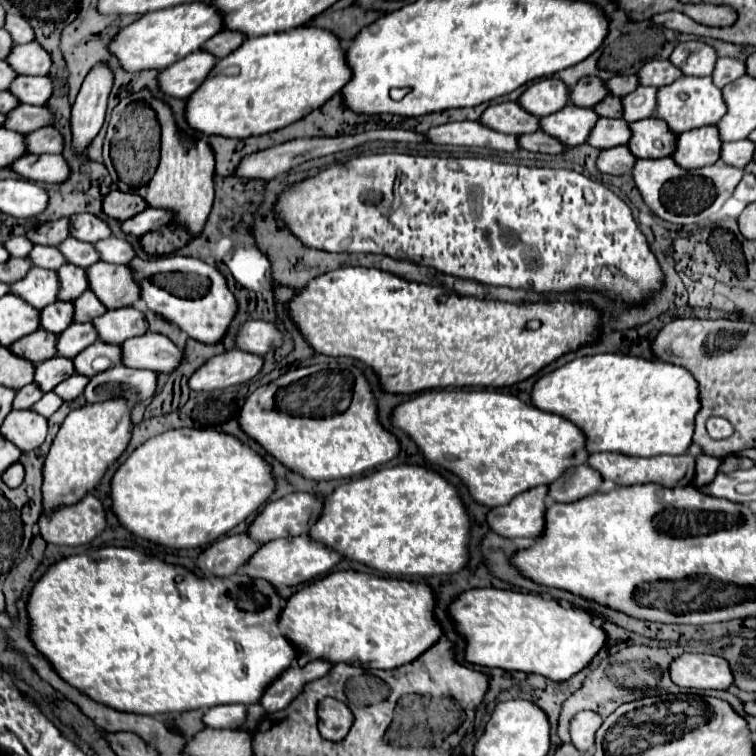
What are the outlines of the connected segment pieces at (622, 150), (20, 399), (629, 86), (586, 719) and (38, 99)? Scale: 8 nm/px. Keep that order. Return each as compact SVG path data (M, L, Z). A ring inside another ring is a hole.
M625 145L603 149L597 157L597 169L601 173L609 173L609 175L629 173L633 169L633 163L635 163L635 157L631 155L631 151Z
M31 383L31 385L25 385L25 387L21 387L19 391L17 391L17 395L15 395L15 399L13 399L13 409L29 409L35 401L39 401L41 399L41 389L35 385L35 383Z
M615 75L609 81L605 81L605 87L609 87L607 91L611 91L611 95L623 97L629 91L633 91L635 87L639 87L639 83L637 83L635 75Z
M581 711L571 719L571 741L583 753L593 747L595 731L601 727L601 715L593 711Z
M17 75L13 79L13 87L9 87L9 93L15 95L19 103L29 103L29 105L45 105L47 99L51 97L53 85L49 77L25 77Z

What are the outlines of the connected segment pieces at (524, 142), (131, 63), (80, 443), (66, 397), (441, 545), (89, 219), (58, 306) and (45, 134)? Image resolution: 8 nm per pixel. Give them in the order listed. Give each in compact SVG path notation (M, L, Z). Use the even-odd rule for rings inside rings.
M535 131L529 135L519 135L519 149L527 151L539 151L539 153L561 153L565 145L561 145L557 139L551 139L543 131Z
M185 3L139 17L137 21L119 29L117 35L113 35L113 39L109 41L107 49L129 73L165 69L177 59L183 59L189 53L197 51L207 39L217 35L221 29L221 15L209 3Z
M111 399L107 403L87 403L65 417L43 467L43 507L47 511L59 505L73 505L99 485L107 467L119 459L131 439L129 413L125 399Z
M71 375L69 379L61 381L53 391L63 399L63 401L71 401L75 397L79 397L85 389L85 385L89 383L89 377L83 377L83 375Z
M397 465L343 483L325 495L323 513L307 535L349 561L403 579L457 573L469 559L469 527L453 485L429 467Z
M81 213L81 215L69 217L69 225L71 225L69 237L75 237L85 243L95 243L99 239L107 239L111 233L107 223L103 223L101 219L97 219L91 213Z
M51 303L41 309L41 329L49 333L61 333L73 319L73 305L67 303Z
M41 127L25 135L25 149L29 153L61 153L63 137L55 127Z

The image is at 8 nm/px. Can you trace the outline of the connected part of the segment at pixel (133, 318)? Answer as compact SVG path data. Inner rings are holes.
M125 307L125 309L105 311L103 315L95 317L93 327L97 331L99 341L121 345L125 339L129 339L133 335L143 335L147 331L147 321L141 311ZM131 331L133 331L133 335L131 335ZM135 331L139 331L139 333L135 333Z

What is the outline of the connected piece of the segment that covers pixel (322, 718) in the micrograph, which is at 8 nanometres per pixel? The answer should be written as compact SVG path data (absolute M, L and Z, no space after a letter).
M333 697L319 701L319 733L329 741L341 741L353 723L349 707Z

